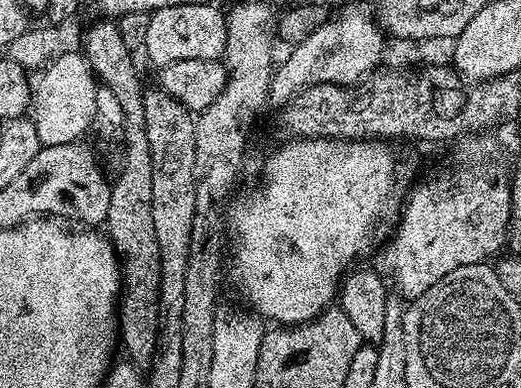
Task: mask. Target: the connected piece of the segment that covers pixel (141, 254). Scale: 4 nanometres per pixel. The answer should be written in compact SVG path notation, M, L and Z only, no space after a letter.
M101 21L93 28L86 30L83 35L83 54L89 63L93 74L100 86L111 89L113 96L120 102L123 109L123 126L120 128L121 143L125 148L121 151L121 172L112 182L111 205L105 218L109 231L107 235L113 248L120 257L122 270L122 290L117 302L117 329L119 339L127 349L126 358L137 370L146 371L150 367L151 358L154 357L155 345L158 341L160 319L158 317L159 279L162 273L162 263L159 257L159 241L156 240L155 221L151 217L151 145L147 145L147 129L143 117L145 96L141 79L137 76L137 63L135 52L127 49L123 42L123 33L119 33L116 22Z

